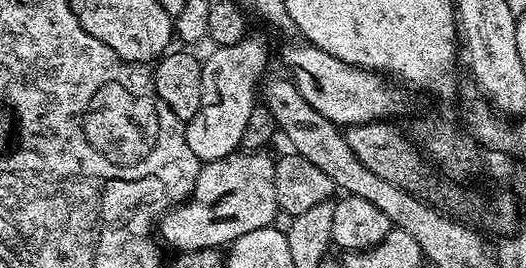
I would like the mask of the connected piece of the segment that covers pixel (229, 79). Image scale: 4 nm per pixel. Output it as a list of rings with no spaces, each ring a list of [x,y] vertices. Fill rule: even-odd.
[[[246,35],[234,46],[216,46],[209,58],[204,58],[203,103],[201,110],[185,125],[187,147],[202,161],[223,159],[241,149],[243,130],[254,105],[259,101],[259,86],[269,65],[269,49],[257,37]]]

